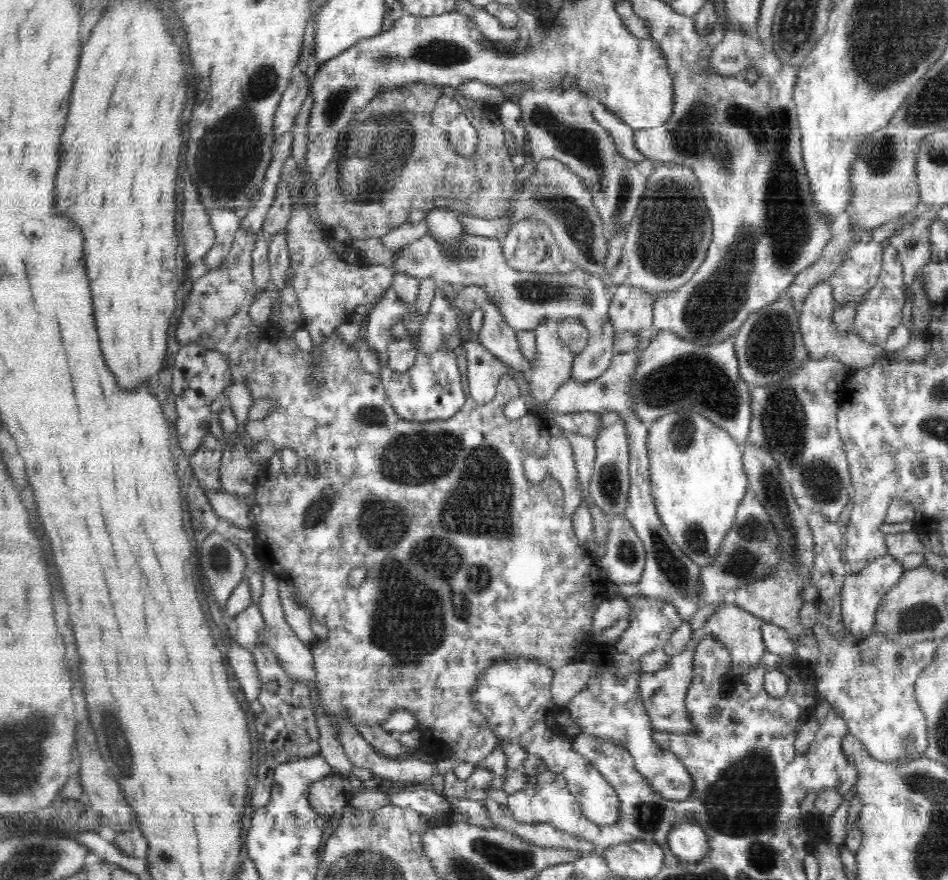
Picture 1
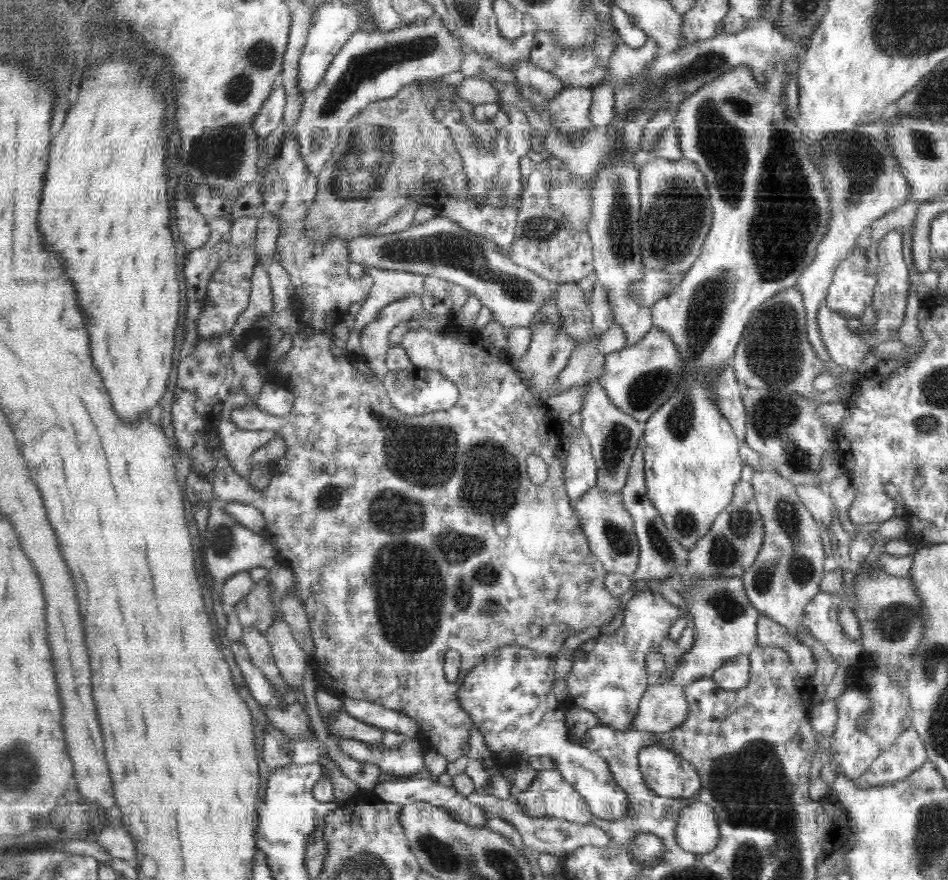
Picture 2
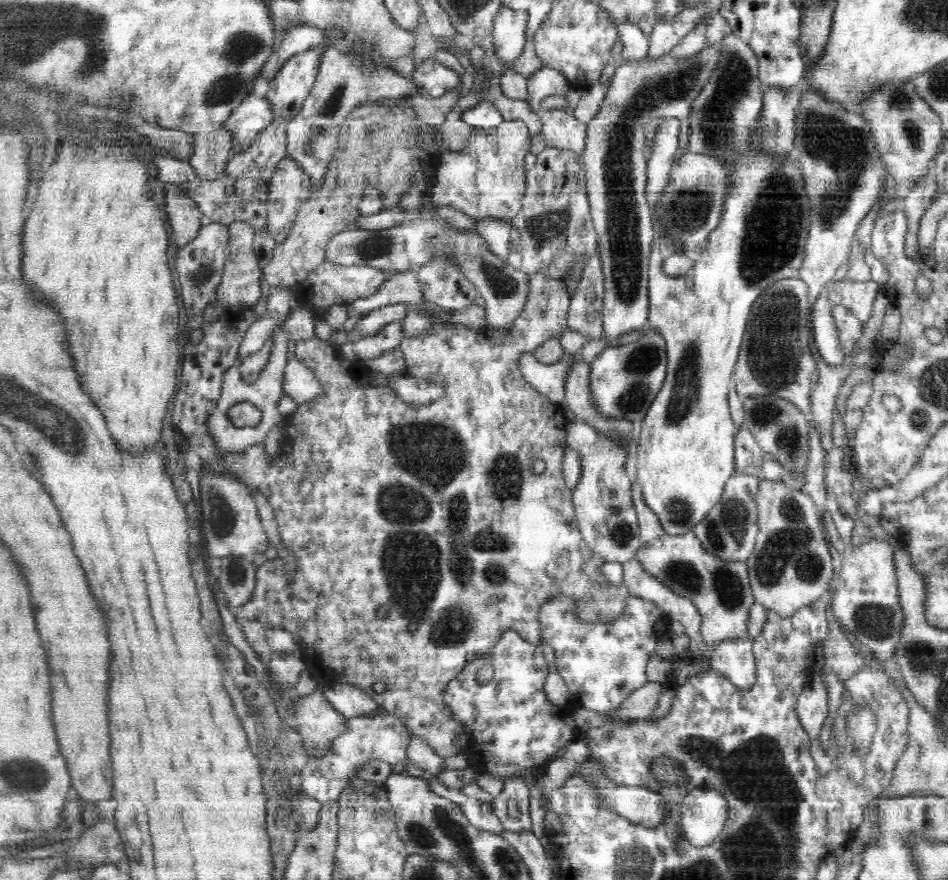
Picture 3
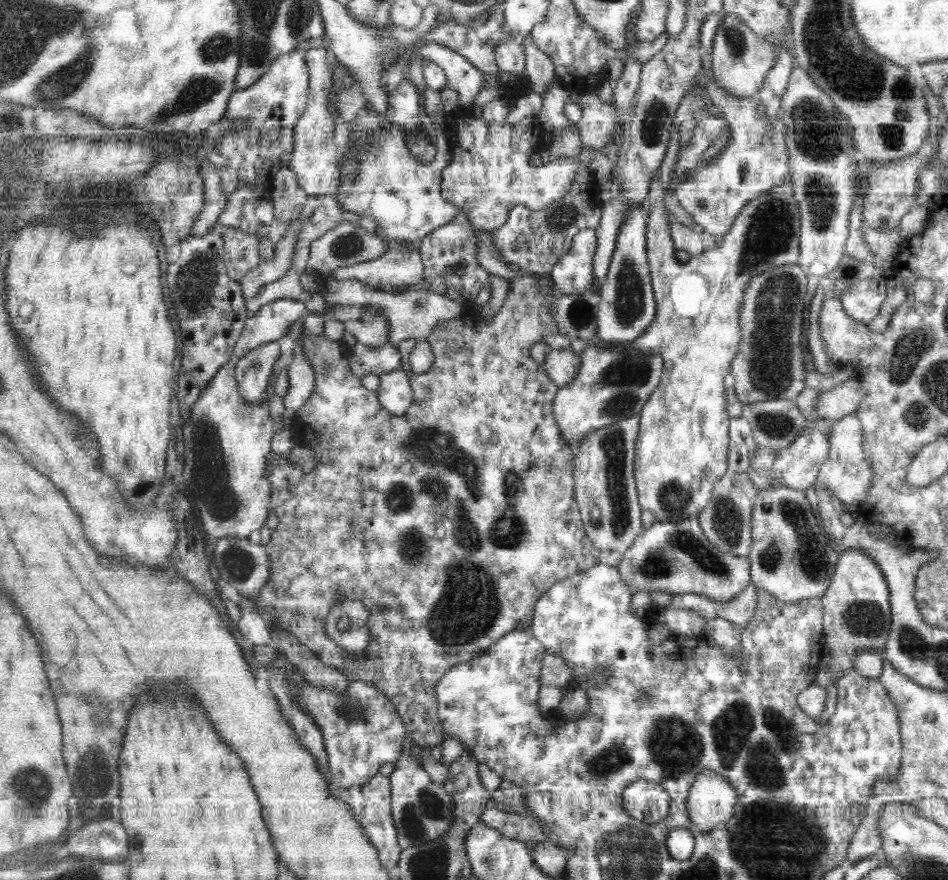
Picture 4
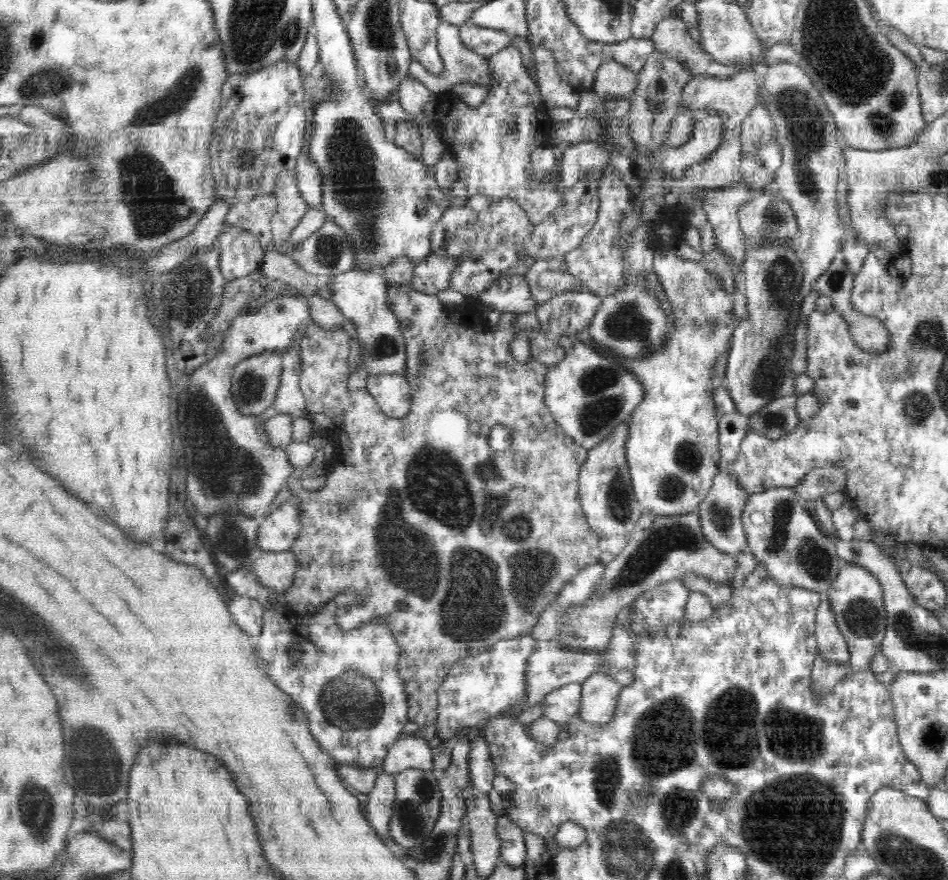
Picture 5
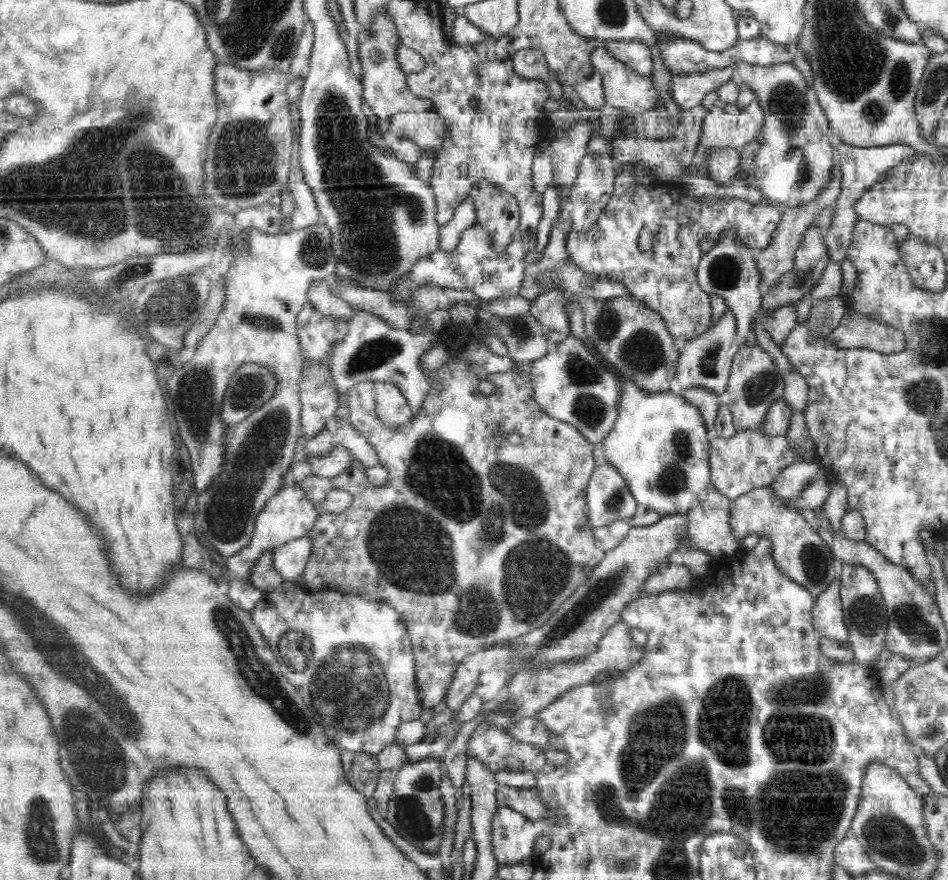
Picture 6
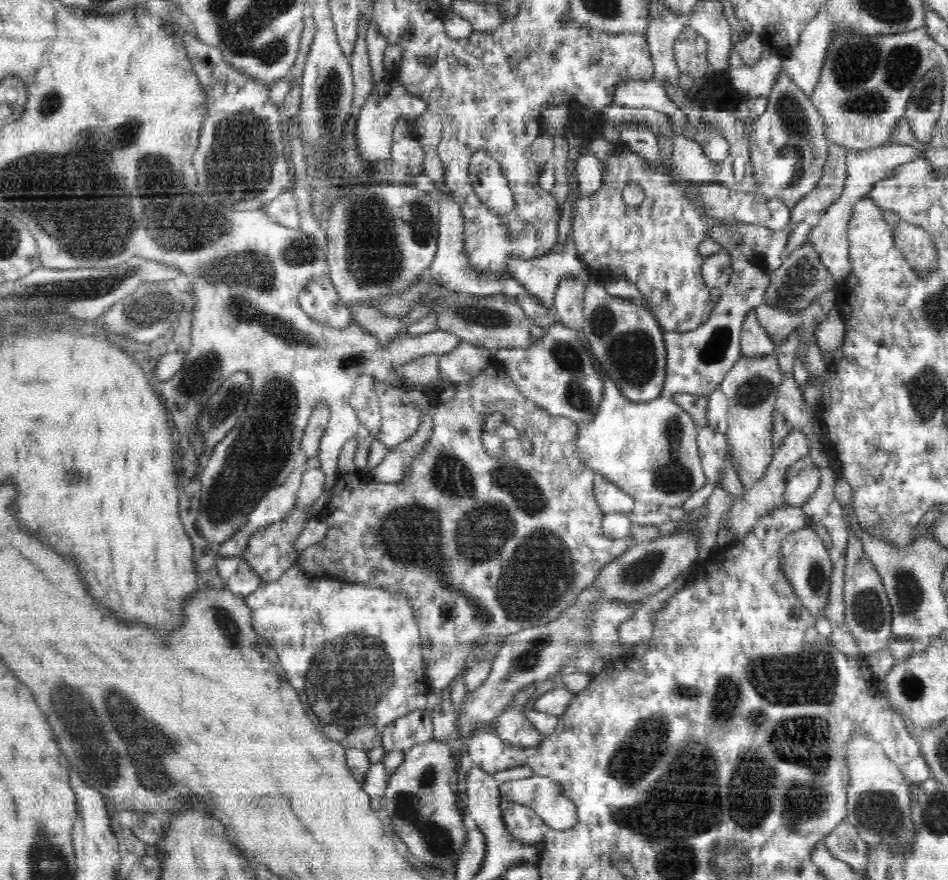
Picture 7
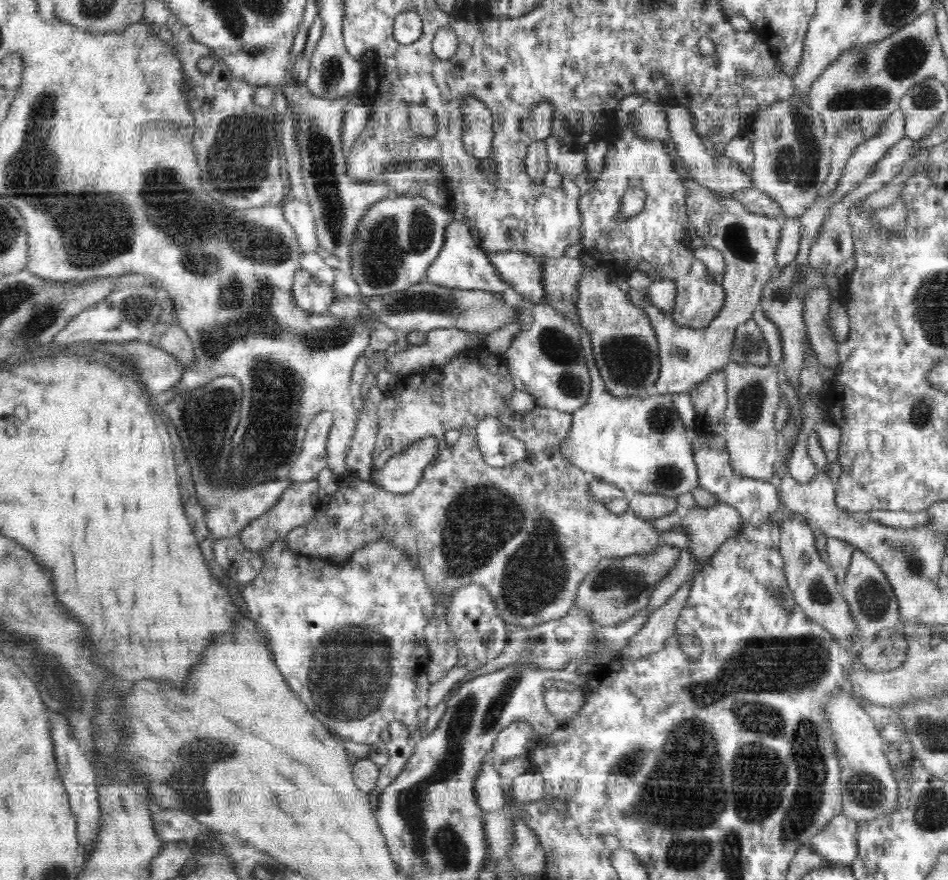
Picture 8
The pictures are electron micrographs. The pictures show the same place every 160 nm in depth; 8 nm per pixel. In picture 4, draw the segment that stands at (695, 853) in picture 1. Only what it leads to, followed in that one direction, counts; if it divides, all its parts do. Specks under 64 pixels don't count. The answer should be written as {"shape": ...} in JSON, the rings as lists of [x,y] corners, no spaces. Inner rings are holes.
{"shape":[[[703,770],[690,787],[687,798],[691,826],[708,832],[717,824],[728,822],[734,814],[737,798],[727,778],[712,770]]]}

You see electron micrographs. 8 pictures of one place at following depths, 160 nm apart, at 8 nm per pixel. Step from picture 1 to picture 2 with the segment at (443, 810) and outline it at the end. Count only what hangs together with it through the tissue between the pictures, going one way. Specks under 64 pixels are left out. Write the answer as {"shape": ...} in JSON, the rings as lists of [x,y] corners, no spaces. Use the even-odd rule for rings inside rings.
{"shape":[[[427,774],[410,776],[404,780],[396,781],[384,781],[382,779],[381,782],[374,786],[372,792],[375,792],[383,801],[399,804],[401,807],[406,806],[406,804],[416,804],[416,802],[427,802],[434,806],[441,806],[458,820],[472,825],[473,827],[485,826],[485,822],[488,820],[485,816],[485,810],[481,806],[470,802],[468,797],[460,794],[454,786],[448,787],[438,780],[434,781],[428,779]]]}

